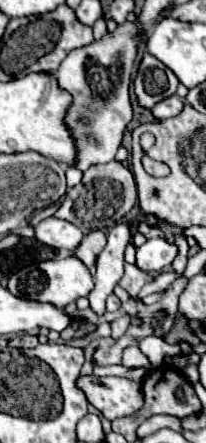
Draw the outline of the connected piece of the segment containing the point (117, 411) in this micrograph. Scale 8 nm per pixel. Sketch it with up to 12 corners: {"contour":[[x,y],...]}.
{"contour":[[80,376],[88,402],[108,420],[142,408],[142,386],[120,376]]}

